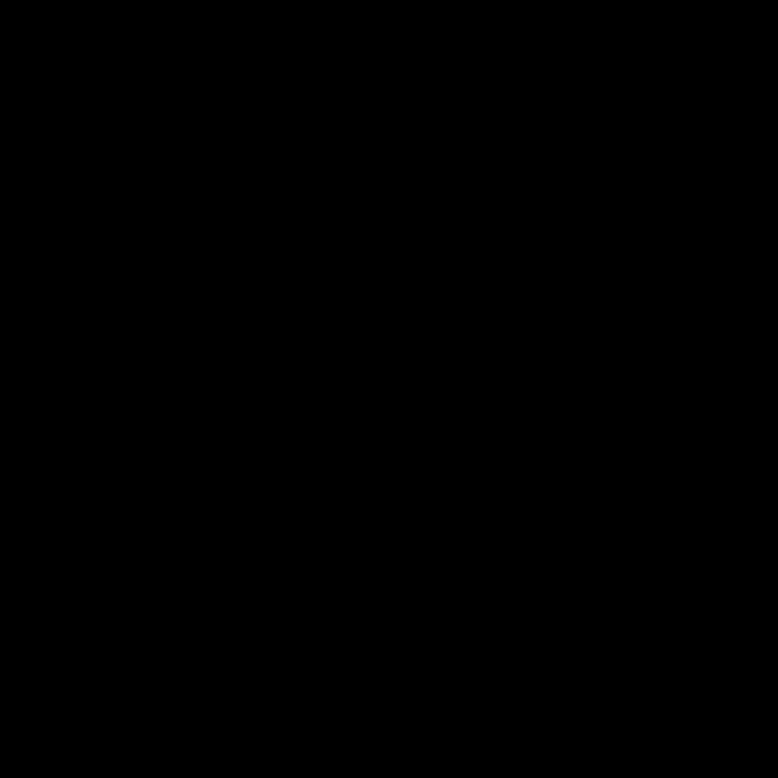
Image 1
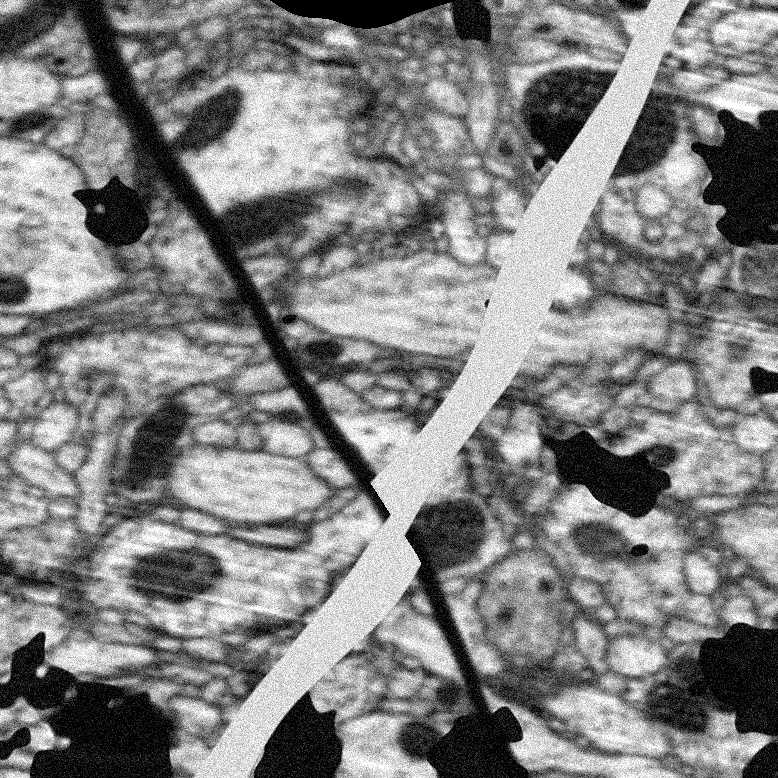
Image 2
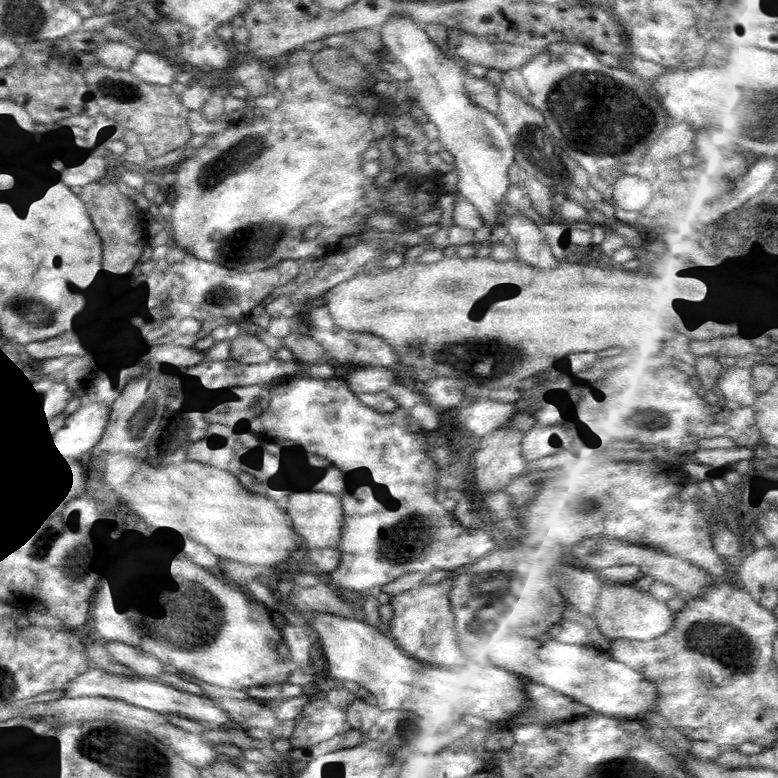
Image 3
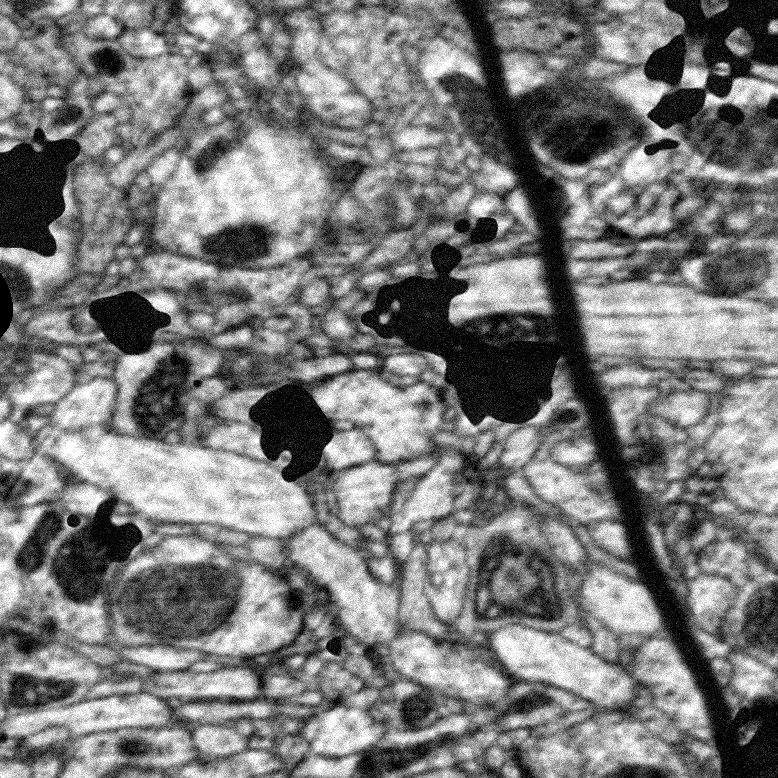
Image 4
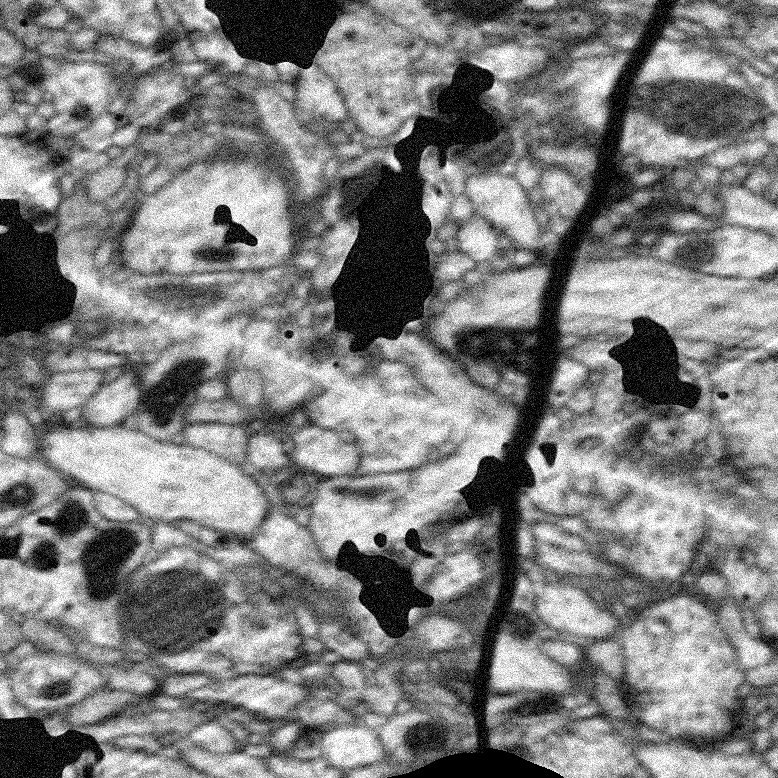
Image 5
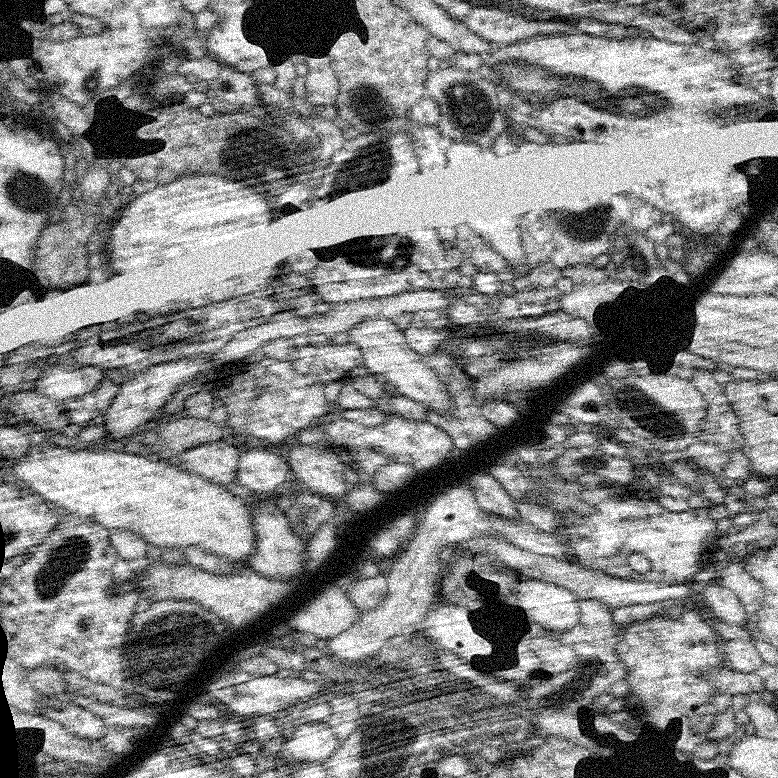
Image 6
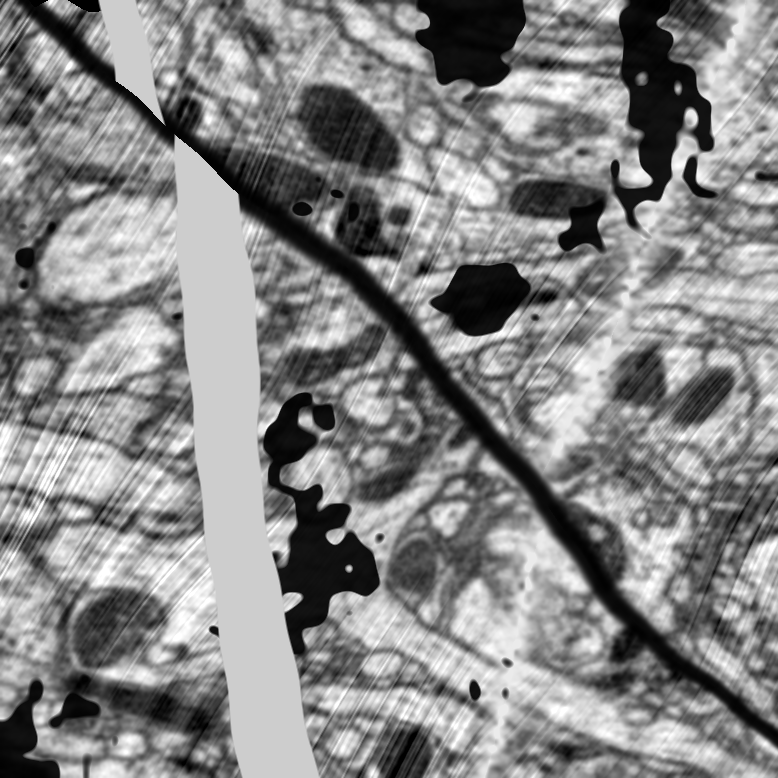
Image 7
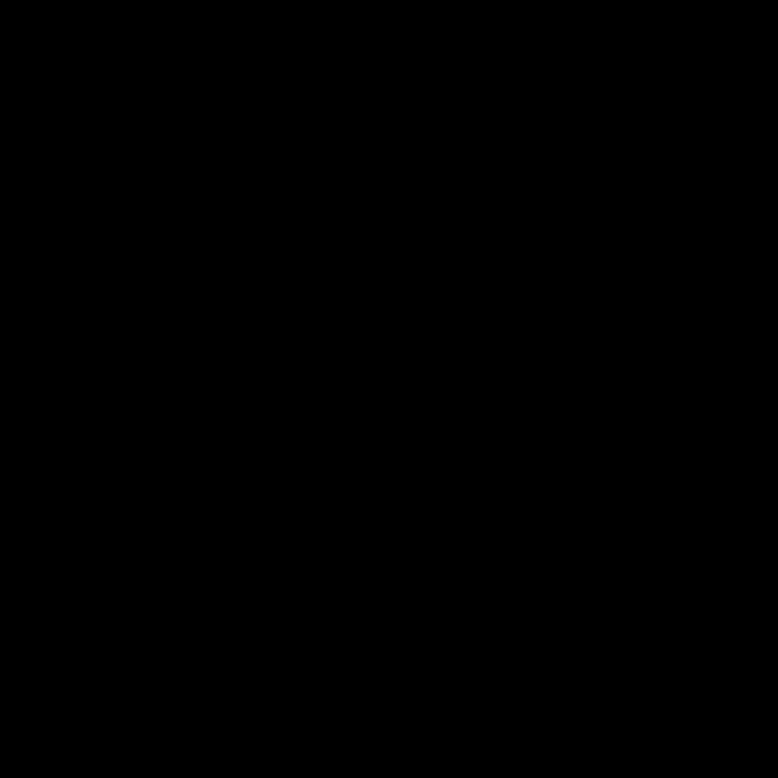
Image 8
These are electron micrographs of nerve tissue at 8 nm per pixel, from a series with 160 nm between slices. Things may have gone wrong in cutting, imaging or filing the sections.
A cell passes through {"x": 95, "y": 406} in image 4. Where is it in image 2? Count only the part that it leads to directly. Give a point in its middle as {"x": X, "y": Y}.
{"x": 55, "y": 425}

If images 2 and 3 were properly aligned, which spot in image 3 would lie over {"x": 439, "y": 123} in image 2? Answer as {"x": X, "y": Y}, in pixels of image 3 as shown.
{"x": 475, "y": 130}

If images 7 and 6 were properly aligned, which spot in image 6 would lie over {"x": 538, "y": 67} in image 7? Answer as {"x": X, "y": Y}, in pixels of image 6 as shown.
{"x": 535, "y": 24}

